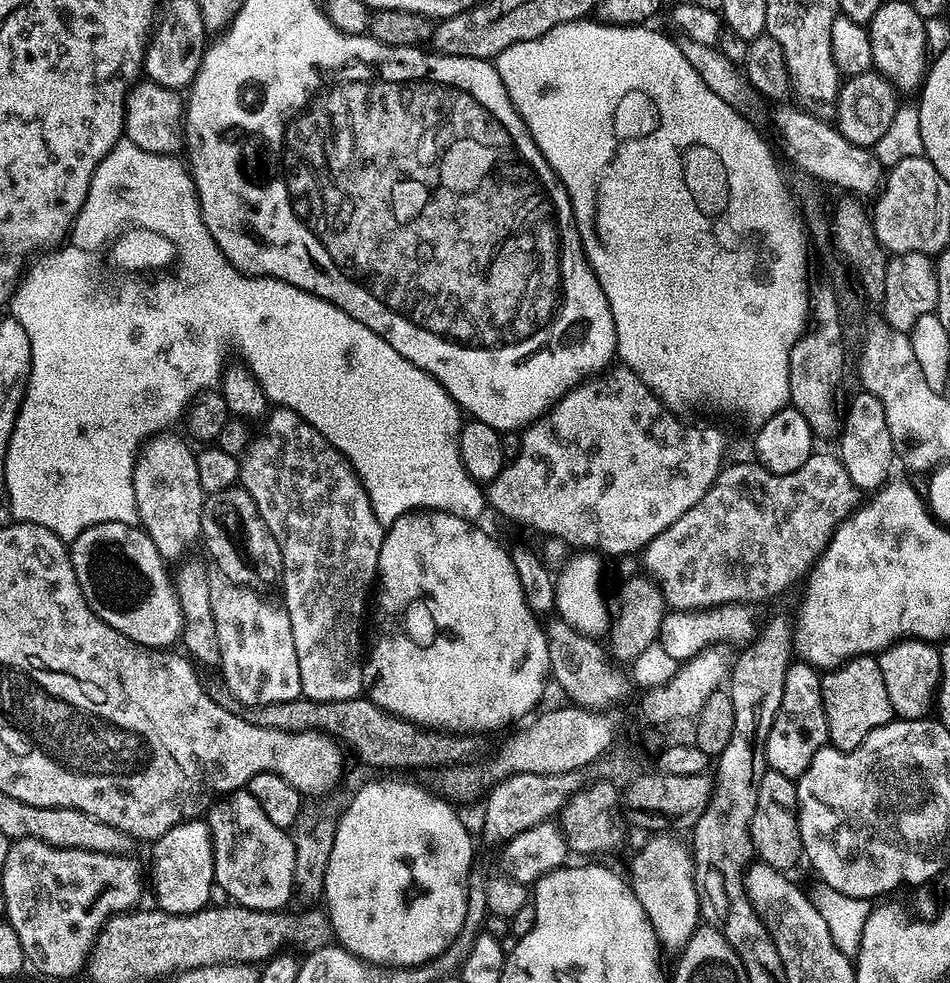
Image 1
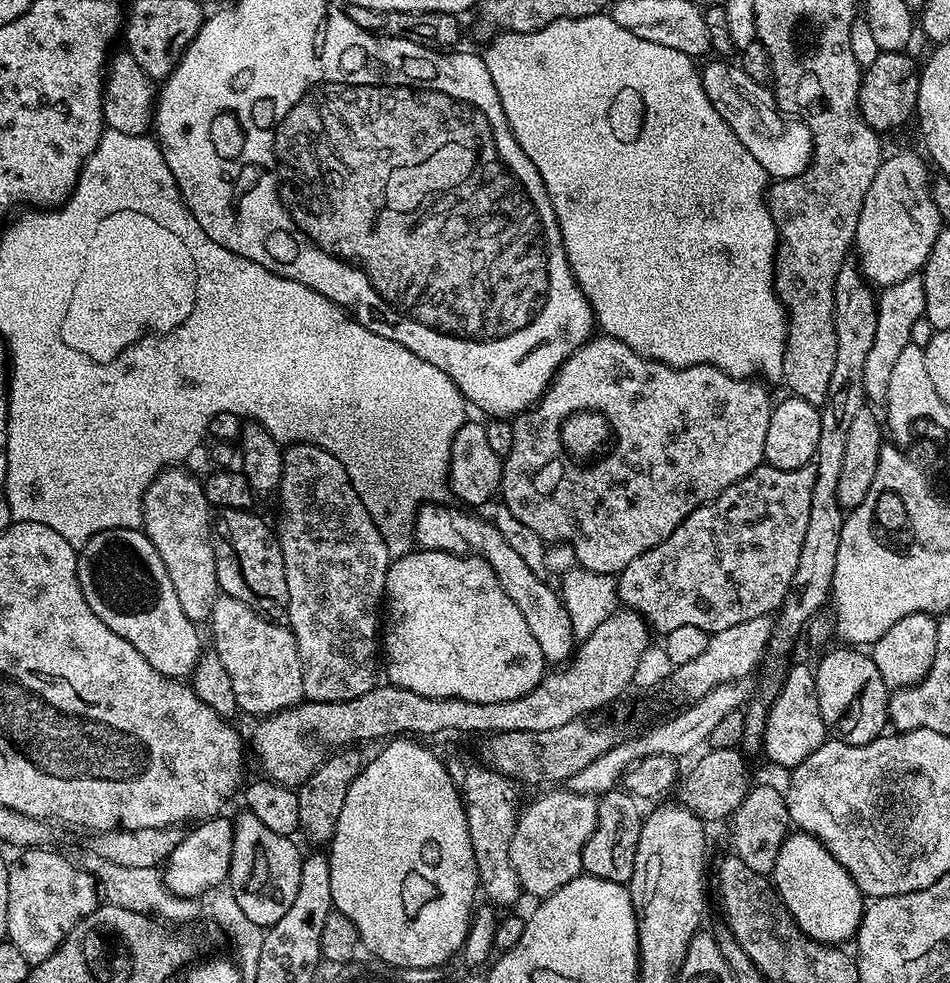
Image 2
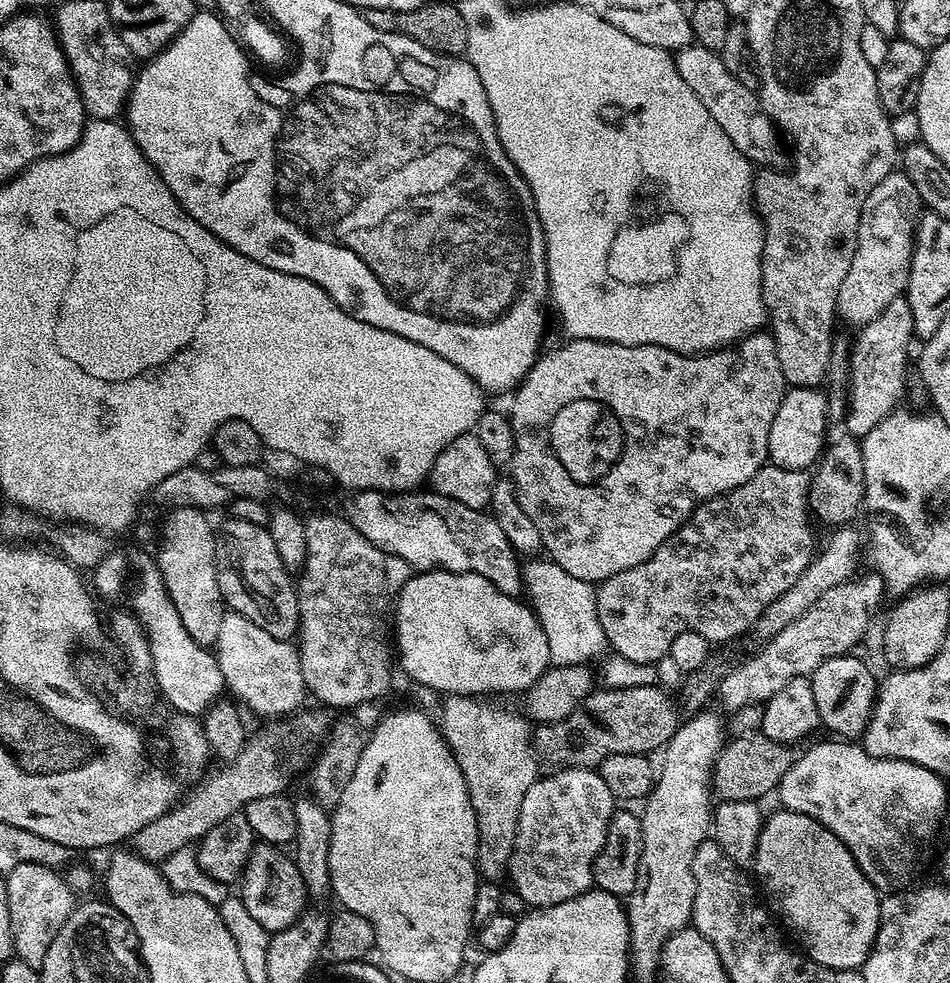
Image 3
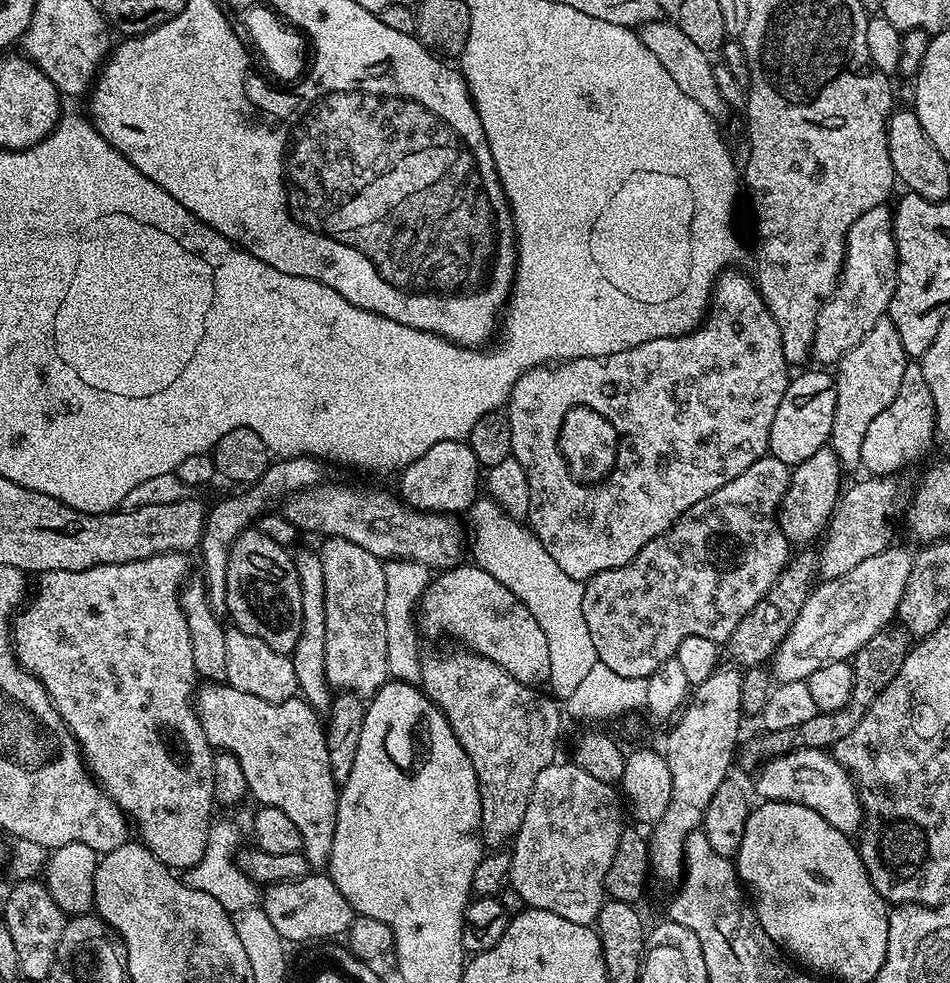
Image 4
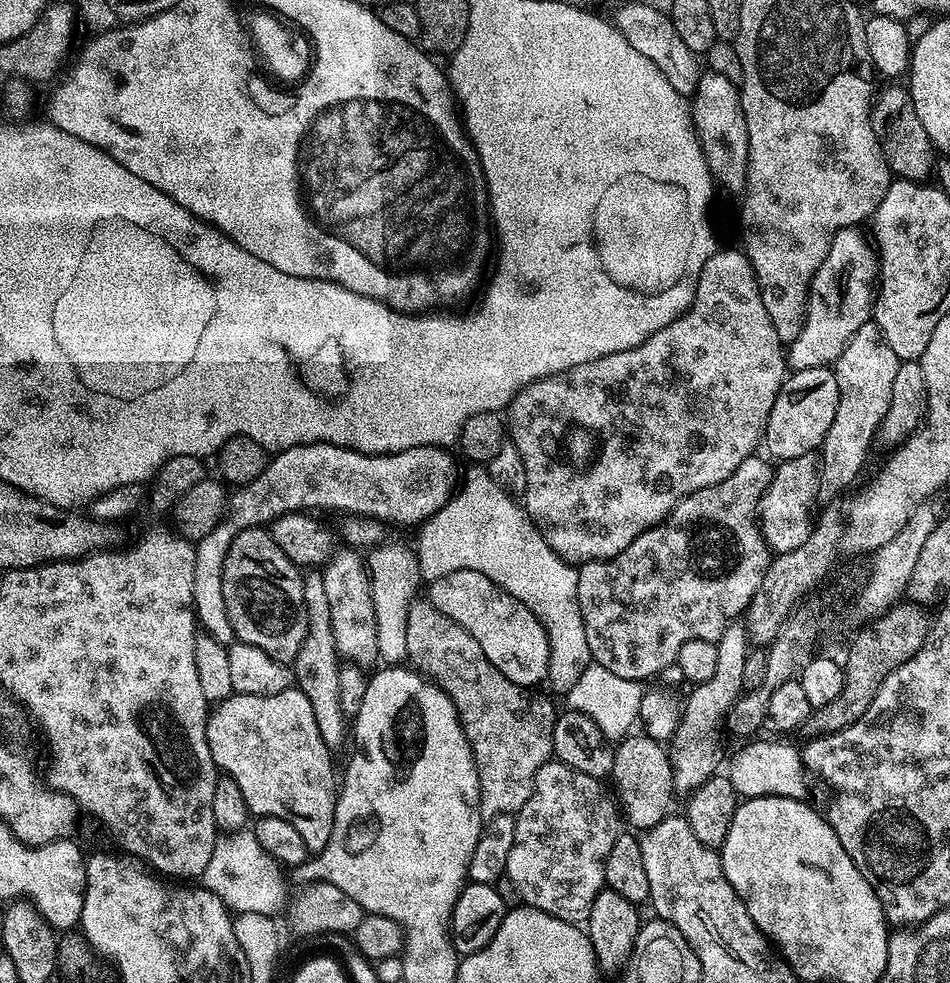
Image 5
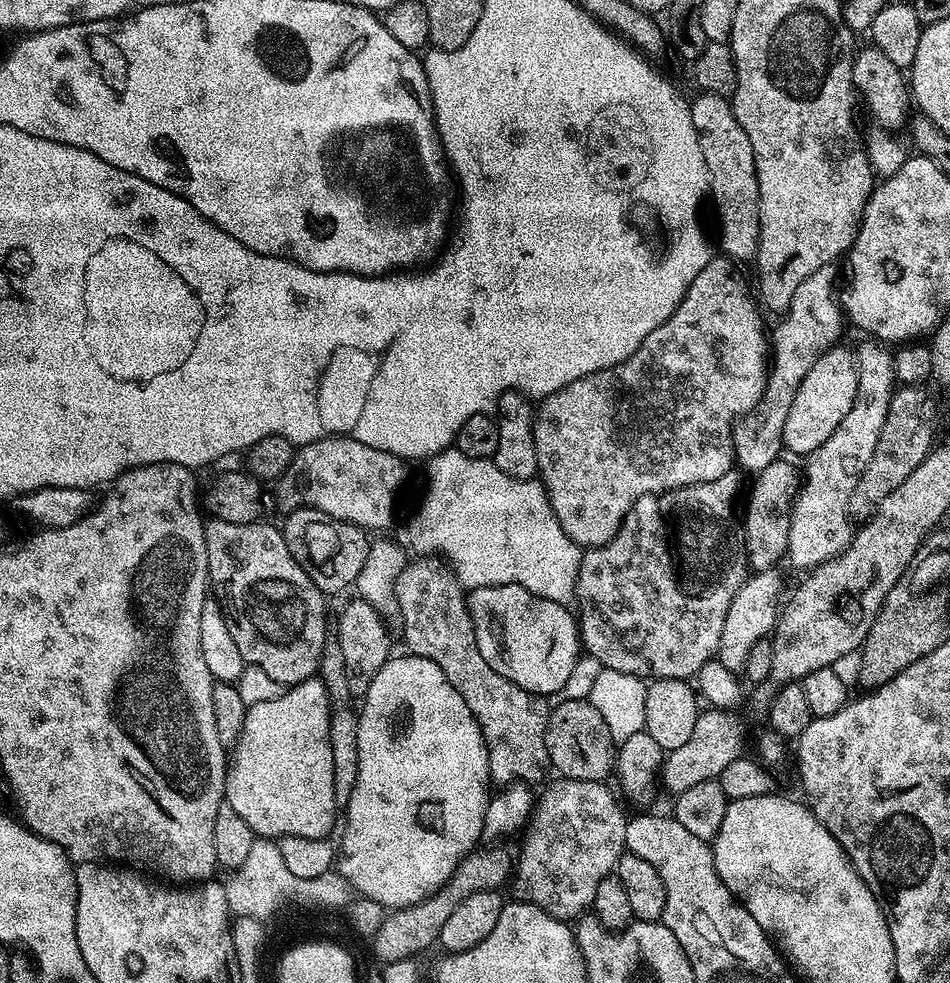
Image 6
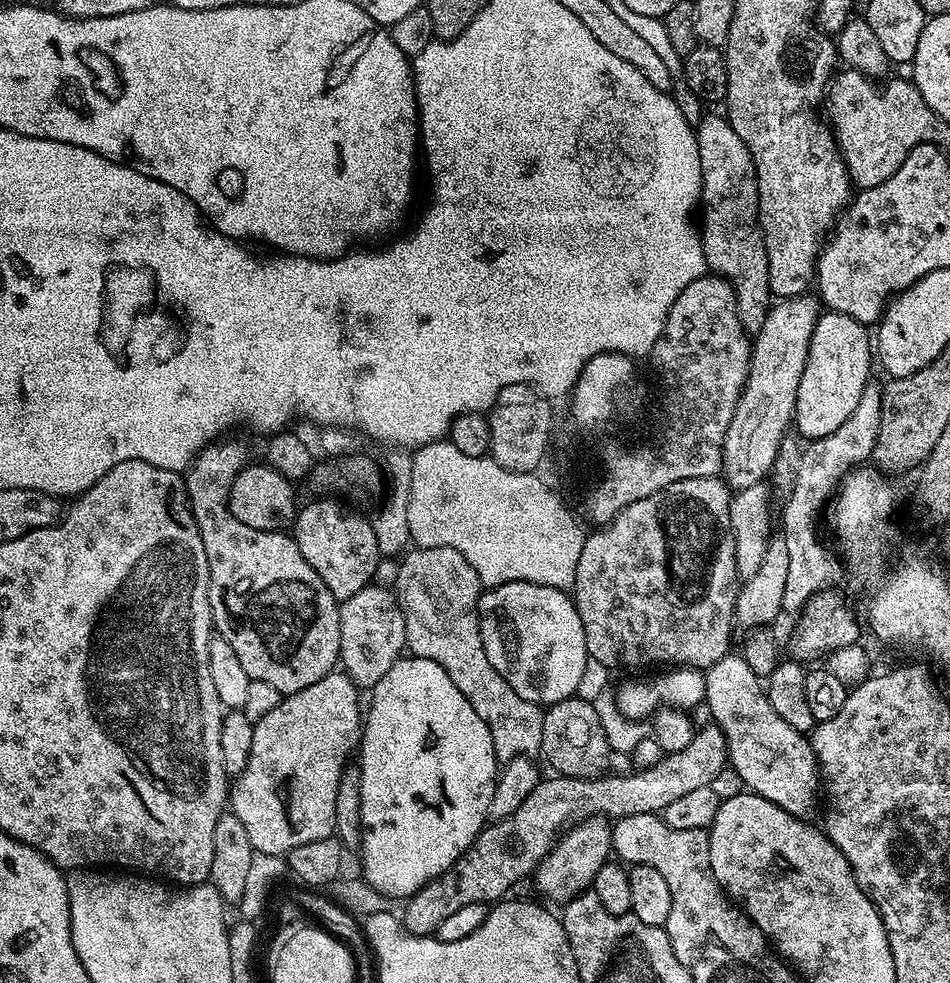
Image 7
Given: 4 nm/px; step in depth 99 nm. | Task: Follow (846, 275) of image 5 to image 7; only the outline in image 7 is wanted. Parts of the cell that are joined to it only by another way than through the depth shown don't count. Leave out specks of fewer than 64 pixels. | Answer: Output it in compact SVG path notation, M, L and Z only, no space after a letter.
M801 294L773 303L766 314L766 322L762 322L762 330L755 333L752 340L752 361L748 367L748 377L724 439L722 476L729 489L754 486L771 473L780 445L786 439L784 431L793 423L798 382L802 382L810 338L822 311L821 305L810 297Z

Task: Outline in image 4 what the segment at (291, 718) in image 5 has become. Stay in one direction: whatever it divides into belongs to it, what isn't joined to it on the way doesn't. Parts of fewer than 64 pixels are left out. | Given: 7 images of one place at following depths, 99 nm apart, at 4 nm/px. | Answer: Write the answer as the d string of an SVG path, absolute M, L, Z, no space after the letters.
M227 682L205 683L195 693L194 703L208 743L213 749L229 752L234 758L238 758L238 766L242 766L242 774L246 774L246 786L251 799L256 799L257 805L277 808L282 810L282 814L289 816L294 821L294 826L298 826L298 834L302 834L302 853L311 867L316 870L327 869L334 850L338 785L330 770L330 754L326 750L324 737L326 728L322 723L321 713L315 712L302 698L275 704L254 698L254 694L246 694L246 690L233 688Z

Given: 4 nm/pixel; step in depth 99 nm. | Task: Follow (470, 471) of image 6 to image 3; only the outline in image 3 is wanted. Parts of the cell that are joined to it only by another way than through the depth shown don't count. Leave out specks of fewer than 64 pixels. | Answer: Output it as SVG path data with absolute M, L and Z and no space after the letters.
M529 559L522 575L527 603L546 634L546 646L550 646L550 662L555 667L589 663L606 648L602 622L598 622L596 588L582 582L582 578L574 578L574 574L566 574L555 560L540 559Z

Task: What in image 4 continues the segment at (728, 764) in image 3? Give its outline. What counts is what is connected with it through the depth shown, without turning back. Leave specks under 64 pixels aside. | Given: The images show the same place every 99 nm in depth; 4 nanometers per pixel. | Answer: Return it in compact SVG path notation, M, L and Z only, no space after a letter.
M890 626L878 631L851 658L854 686L844 708L833 712L817 711L816 716L802 722L802 726L794 726L790 730L778 730L777 732L764 730L761 731L761 736L756 736L753 740L745 739L738 752L739 763L741 760L746 767L755 769L774 756L790 754L794 750L803 748L831 750L835 744L842 742L842 738L847 738L854 731L854 726L858 726L858 722L862 722L866 710L870 710L870 706L878 698L878 694L882 694L882 690L886 690L886 686L890 686L890 682L894 682L898 670L902 670L902 662L908 656L910 636L905 629L897 628L898 630L896 630L894 628L894 626Z

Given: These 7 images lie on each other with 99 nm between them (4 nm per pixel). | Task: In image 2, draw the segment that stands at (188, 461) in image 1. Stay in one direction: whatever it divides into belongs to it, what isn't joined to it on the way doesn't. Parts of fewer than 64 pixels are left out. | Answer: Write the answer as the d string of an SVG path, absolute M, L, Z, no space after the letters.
M169 466L158 473L154 482L144 495L144 523L142 530L154 542L154 550L162 558L162 566L166 566L166 574L170 574L170 582L174 582L174 590L178 593L178 602L186 618L190 618L200 626L211 621L212 607L220 592L220 583L216 577L216 546L214 543L214 516L210 511L210 505L204 485L198 479L195 480L184 466Z

